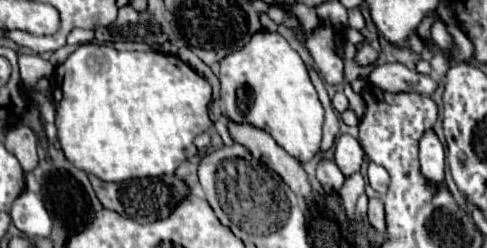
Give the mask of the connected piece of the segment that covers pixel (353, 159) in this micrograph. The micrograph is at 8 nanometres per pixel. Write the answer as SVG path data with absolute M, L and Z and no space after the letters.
M339 135L335 141L335 163L341 169L345 177L357 173L361 169L361 163L365 159L365 151L359 145L359 141L351 135Z

